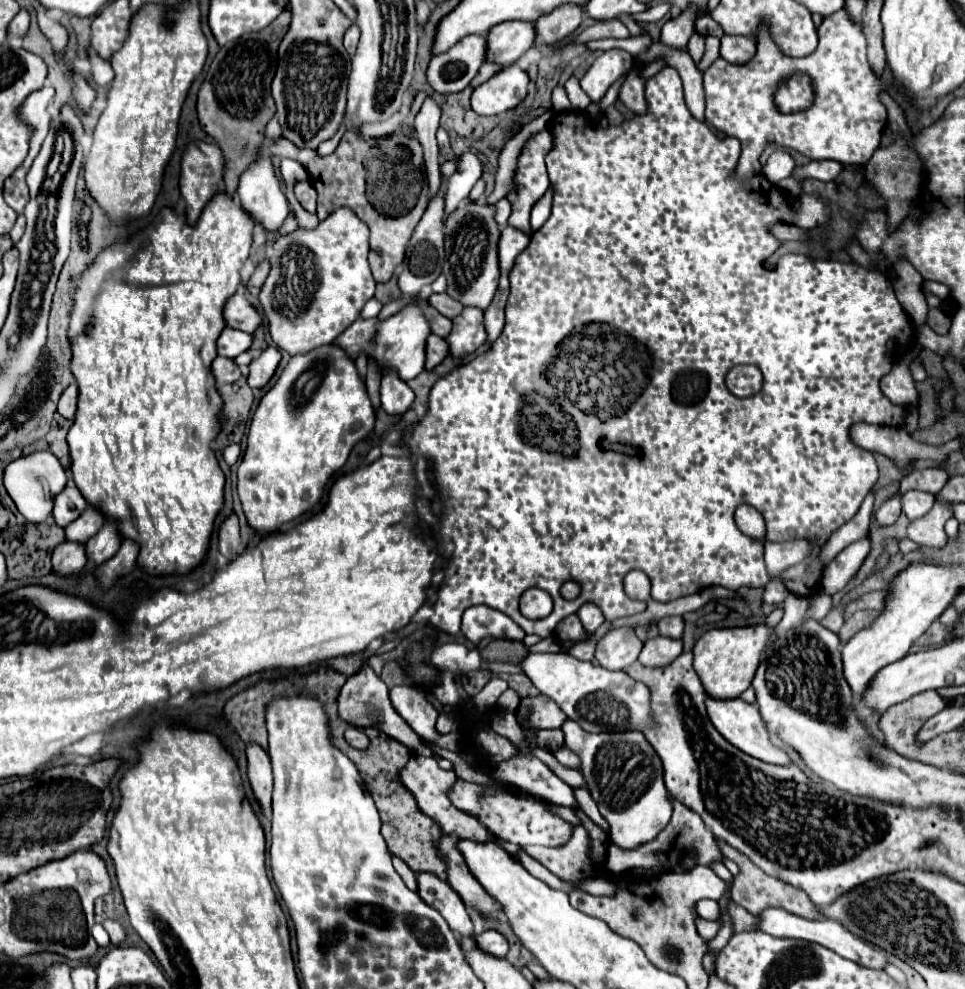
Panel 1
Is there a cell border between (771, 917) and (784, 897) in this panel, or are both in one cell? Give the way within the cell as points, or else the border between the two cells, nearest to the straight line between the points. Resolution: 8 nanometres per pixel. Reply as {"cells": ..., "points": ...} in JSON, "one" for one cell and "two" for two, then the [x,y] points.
{"cells":"two","points":[[757,915],[762,910],[765,910],[765,907],[774,906],[775,908],[785,908],[788,912],[800,915],[802,918],[817,920],[821,917]]}

